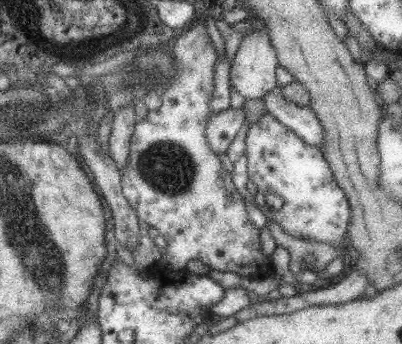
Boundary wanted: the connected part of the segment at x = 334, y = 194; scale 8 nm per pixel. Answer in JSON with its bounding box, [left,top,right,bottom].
[244,112,349,245]

